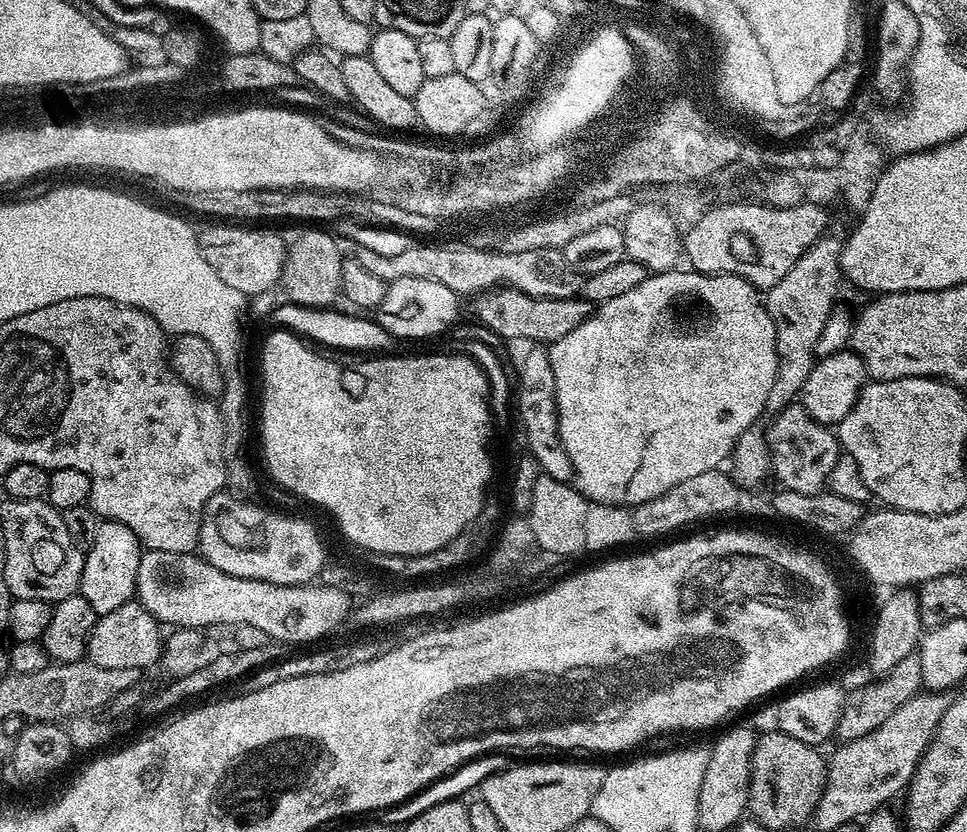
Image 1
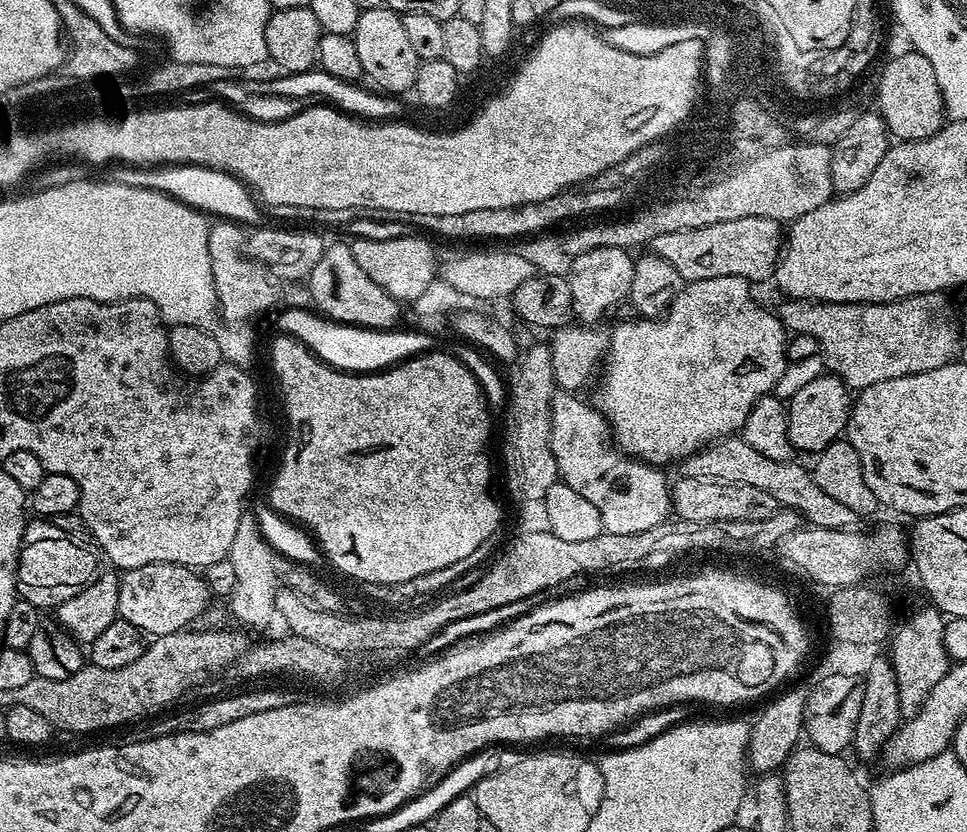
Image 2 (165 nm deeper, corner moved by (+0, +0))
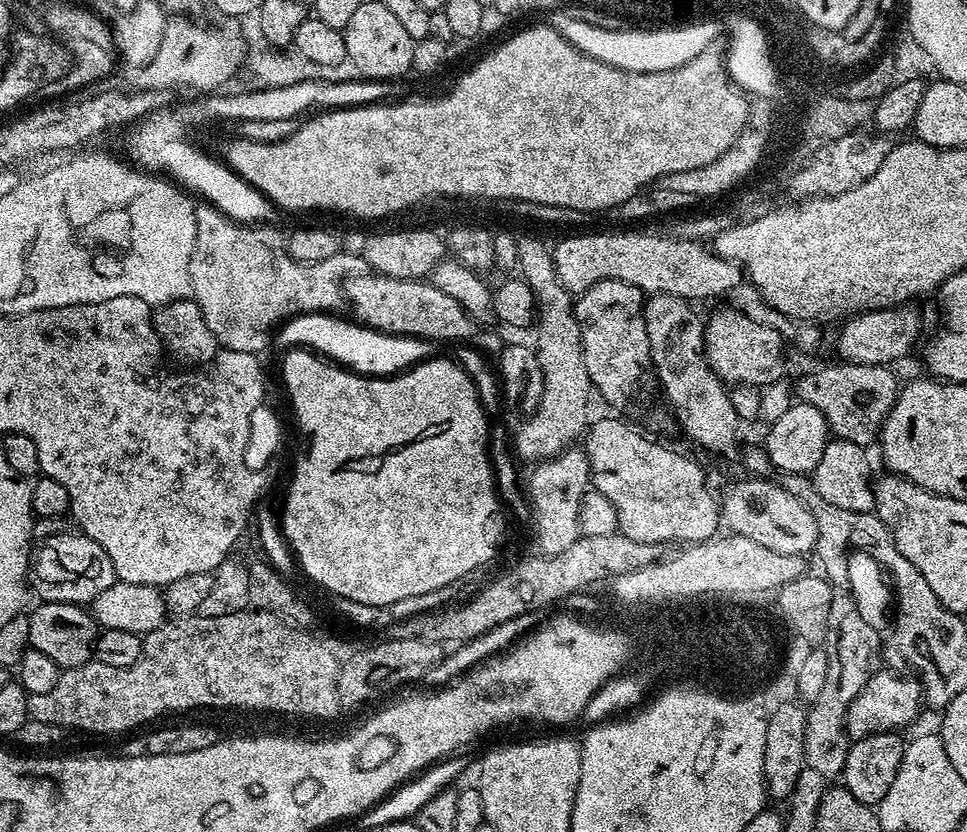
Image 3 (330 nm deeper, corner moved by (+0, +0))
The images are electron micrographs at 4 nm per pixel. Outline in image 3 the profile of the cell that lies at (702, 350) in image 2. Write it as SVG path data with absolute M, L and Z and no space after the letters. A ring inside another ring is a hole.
M723 306L704 324L704 355L708 357L708 365L728 386L763 386L775 384L784 372L784 348L786 342L778 334L778 330L770 330L770 326L758 326L758 322L750 322L746 314L731 306Z

